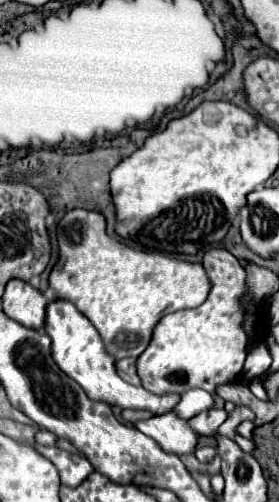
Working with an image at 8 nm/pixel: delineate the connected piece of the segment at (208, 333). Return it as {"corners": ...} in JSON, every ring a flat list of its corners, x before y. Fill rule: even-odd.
{"corners":[[210,249,204,255,204,267,212,281,208,301,194,309,184,309,162,317,156,325,152,345,138,359,138,375,142,387,154,395,178,393,190,389,204,389,216,393,220,383,232,383,238,379,246,359,246,347,250,343,248,333,244,331,244,319,248,311,260,311,262,305,254,301,240,303,240,297,246,293,246,269,240,261,226,249]]}

